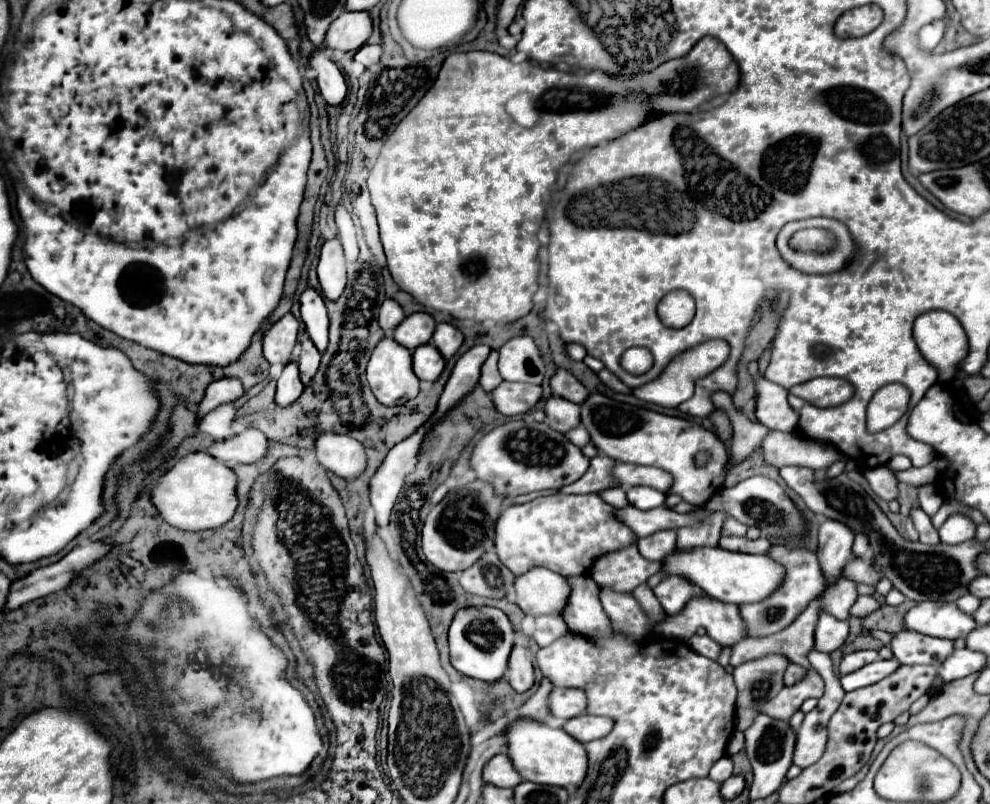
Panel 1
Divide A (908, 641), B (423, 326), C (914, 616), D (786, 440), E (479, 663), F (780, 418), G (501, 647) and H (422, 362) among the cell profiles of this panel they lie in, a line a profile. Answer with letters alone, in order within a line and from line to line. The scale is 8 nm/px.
A
B
C
D
E G
F
H

